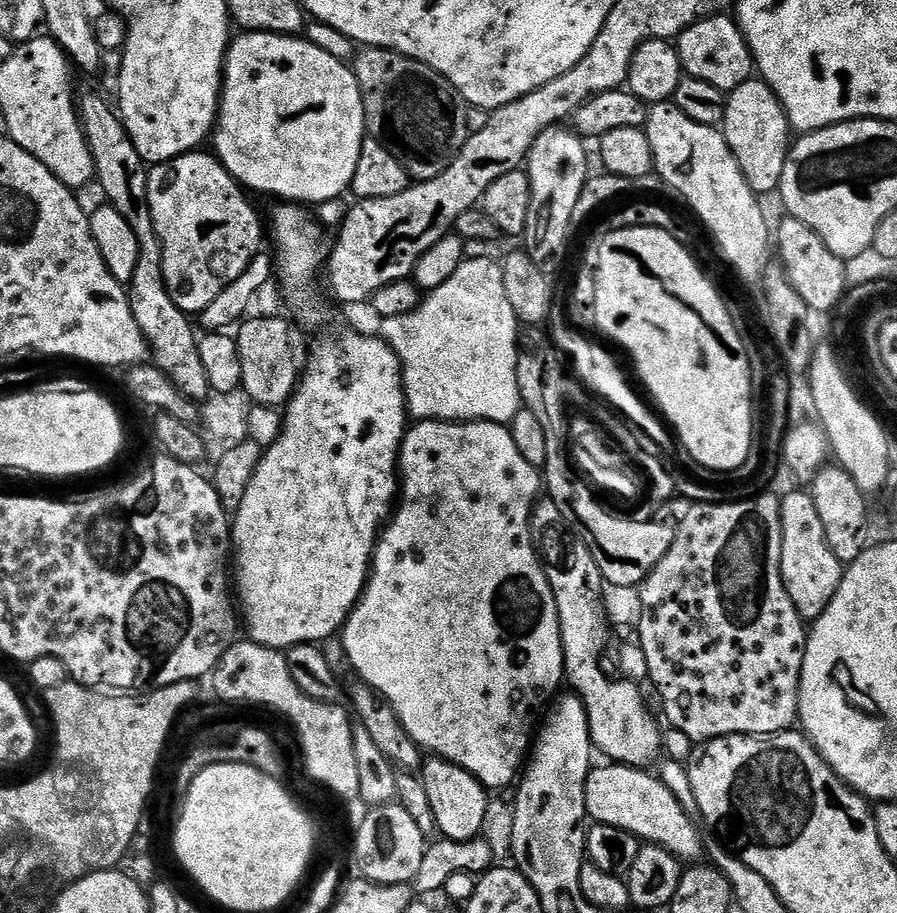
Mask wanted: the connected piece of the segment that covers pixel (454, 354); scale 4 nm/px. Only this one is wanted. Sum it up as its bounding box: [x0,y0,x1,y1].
[379,256,521,425]

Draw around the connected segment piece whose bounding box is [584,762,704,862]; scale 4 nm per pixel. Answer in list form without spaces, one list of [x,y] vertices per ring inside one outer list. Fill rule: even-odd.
[[[608,762],[605,765],[605,768],[593,767],[584,783],[584,805],[589,821],[618,826],[618,830],[639,836],[641,841],[670,850],[681,862],[696,862],[703,857],[700,855],[704,852],[704,840],[696,829],[697,821],[691,820],[686,810],[678,806],[678,798],[666,790],[659,775],[652,773],[651,776],[651,771],[632,768],[629,764]]]

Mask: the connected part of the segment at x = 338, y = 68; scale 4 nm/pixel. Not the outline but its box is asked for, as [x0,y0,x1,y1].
[214,32,366,206]

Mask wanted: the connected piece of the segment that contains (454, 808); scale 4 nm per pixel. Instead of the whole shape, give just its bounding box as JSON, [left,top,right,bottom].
[418,758,490,840]

